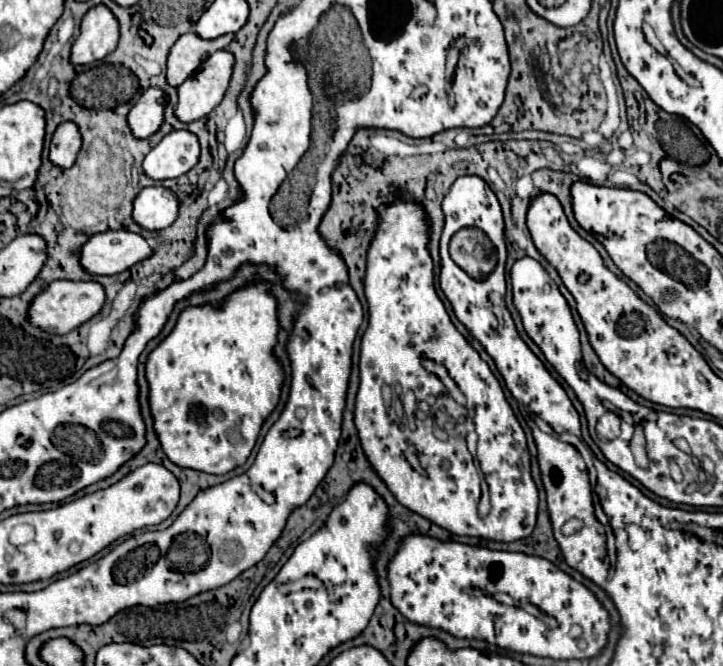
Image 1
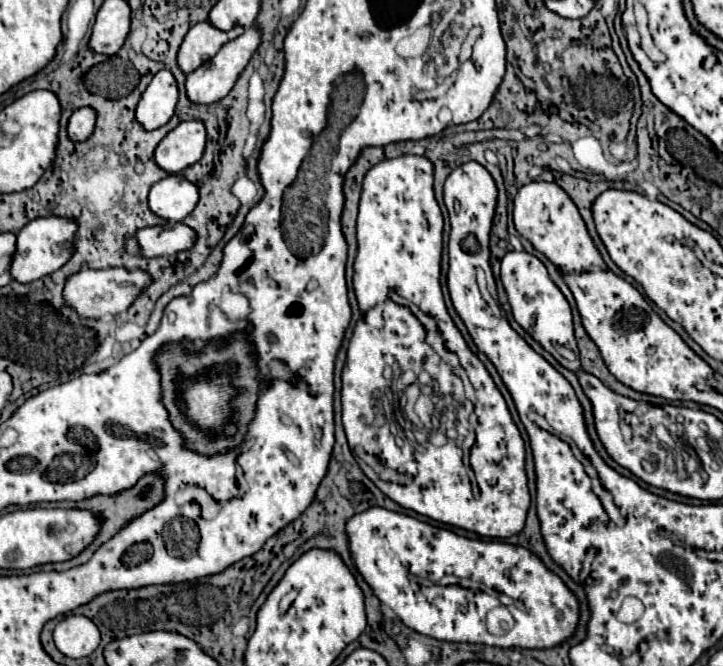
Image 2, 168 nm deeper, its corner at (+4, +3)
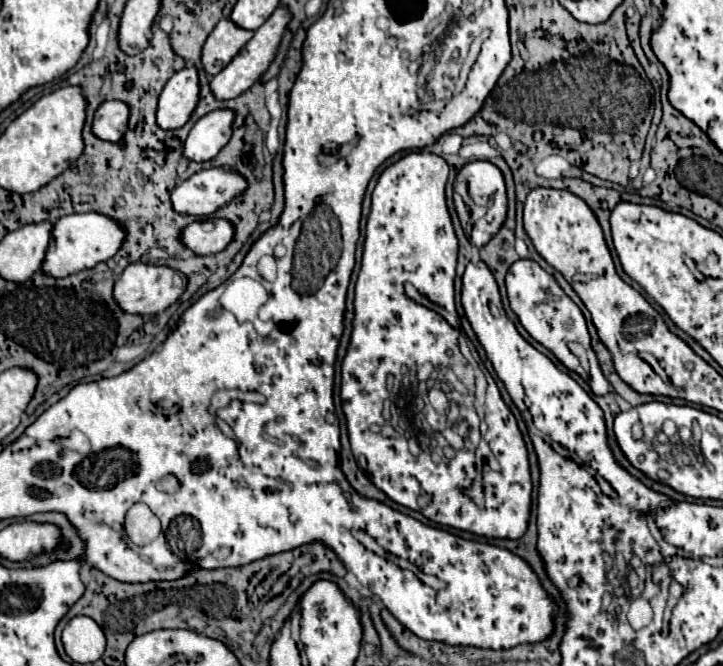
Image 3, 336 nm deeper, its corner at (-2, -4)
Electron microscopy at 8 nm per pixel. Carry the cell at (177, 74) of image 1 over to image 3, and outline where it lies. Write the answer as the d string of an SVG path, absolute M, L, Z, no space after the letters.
M229 18L221 20L213 28L213 32L209 34L203 46L201 64L203 64L205 74L209 78L219 74L251 38L253 38L253 32L235 26Z

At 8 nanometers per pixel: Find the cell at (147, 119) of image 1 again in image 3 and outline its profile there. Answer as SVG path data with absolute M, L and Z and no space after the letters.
M191 66L175 72L159 94L157 124L163 130L181 128L195 110L197 100L199 100L197 70Z

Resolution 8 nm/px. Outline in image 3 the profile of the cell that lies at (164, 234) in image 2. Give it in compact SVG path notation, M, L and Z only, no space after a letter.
M221 218L191 222L183 228L181 242L187 250L199 256L221 252L233 238L233 224Z

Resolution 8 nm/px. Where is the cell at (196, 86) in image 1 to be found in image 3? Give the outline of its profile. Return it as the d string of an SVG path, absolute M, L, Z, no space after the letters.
M279 6L271 16L269 20L255 30L255 36L239 50L239 54L209 82L209 88L213 92L213 96L217 100L231 100L231 98L237 98L239 94L243 94L247 88L251 88L259 78L261 74L267 70L267 66L271 64L271 60L275 58L275 52L277 52L277 46L281 42L281 34L287 26L287 22L291 20L289 12L285 6Z

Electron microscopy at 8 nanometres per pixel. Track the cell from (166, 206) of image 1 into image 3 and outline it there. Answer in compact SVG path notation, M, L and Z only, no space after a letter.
M209 168L179 182L171 192L171 204L183 216L211 216L247 188L241 174L225 168Z

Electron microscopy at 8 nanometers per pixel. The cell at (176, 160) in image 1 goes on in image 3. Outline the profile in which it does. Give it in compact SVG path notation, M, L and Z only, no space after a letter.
M215 110L197 120L185 140L183 158L189 162L207 162L215 158L231 138L231 124L231 110Z

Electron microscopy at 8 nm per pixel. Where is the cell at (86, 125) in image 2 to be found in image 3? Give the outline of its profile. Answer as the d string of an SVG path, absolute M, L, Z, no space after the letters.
M119 100L103 102L95 110L91 132L101 140L117 142L123 136L123 132L127 130L127 116L129 116L129 110L123 102L119 102Z

